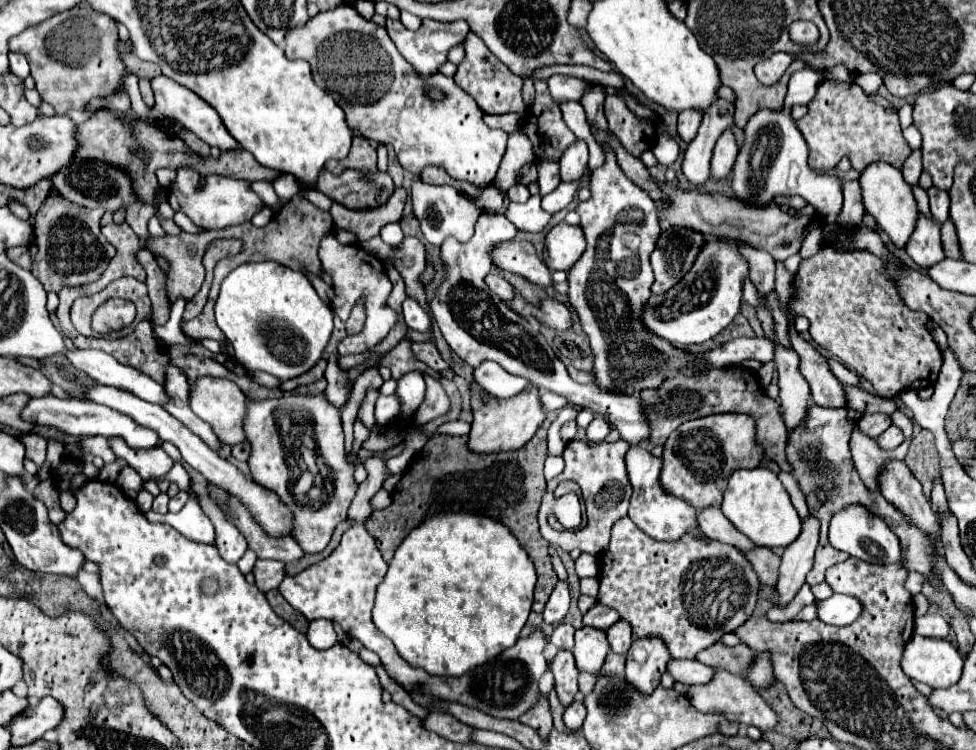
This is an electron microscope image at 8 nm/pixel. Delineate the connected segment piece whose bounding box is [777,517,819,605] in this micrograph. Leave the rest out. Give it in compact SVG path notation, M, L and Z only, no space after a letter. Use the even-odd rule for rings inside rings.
M809 517L803 523L801 535L785 549L781 557L779 583L777 583L779 605L787 605L795 597L799 587L805 583L805 575L811 569L817 541L819 541L819 521L815 517Z

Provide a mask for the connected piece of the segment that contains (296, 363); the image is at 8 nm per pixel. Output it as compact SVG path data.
M275 261L243 263L233 269L221 283L215 303L215 317L219 329L233 345L235 359L247 367L247 371L265 371L281 381L309 371L321 359L321 353L333 331L333 311L319 299L311 281L303 273L291 271Z

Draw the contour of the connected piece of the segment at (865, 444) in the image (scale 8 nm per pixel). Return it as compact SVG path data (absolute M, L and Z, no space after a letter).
M859 429L853 431L853 437L851 437L853 463L855 463L855 469L861 475L861 481L865 483L865 487L869 491L879 491L879 477L881 477L885 463L895 461L895 459L903 461L907 451L909 451L909 445L911 445L911 439L905 439L899 449L883 451L875 443L875 439L863 435Z

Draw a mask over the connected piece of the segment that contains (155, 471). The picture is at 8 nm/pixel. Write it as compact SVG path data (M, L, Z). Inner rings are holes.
M111 439L111 449L113 453L127 461L143 479L143 489L149 491L154 497L159 495L160 490L158 484L149 479L161 479L169 473L169 469L173 467L173 459L163 451L159 445L151 447L151 449L133 449L127 443L123 443L125 439Z

